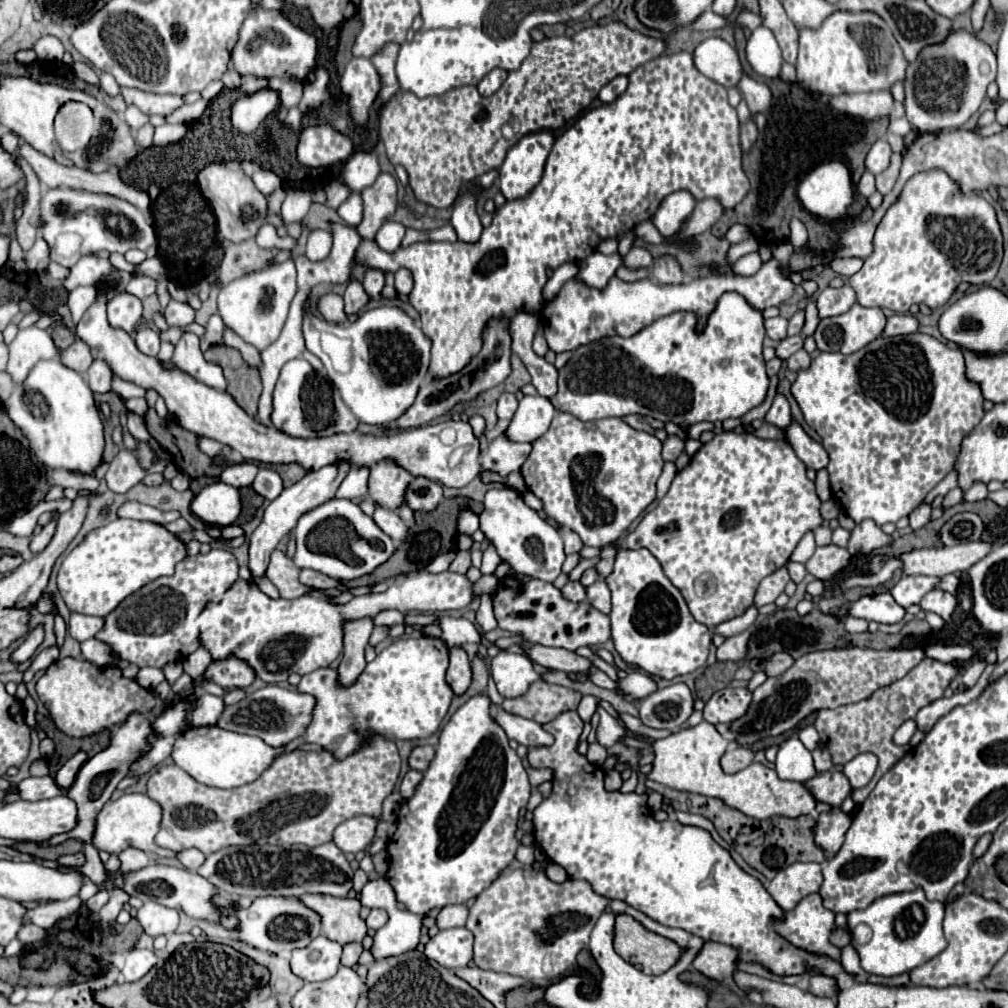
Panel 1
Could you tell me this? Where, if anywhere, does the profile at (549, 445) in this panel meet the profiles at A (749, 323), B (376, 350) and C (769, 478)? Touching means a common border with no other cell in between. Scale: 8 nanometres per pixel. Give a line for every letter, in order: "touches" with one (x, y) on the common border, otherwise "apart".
A: touches (588, 421)
B: apart
C: touches (633, 526)

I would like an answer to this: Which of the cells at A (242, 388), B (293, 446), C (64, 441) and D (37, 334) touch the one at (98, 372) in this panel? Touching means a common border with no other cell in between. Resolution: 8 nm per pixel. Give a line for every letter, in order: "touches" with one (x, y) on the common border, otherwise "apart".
A: apart
B: touches (106, 364)
C: touches (87, 384)
D: apart

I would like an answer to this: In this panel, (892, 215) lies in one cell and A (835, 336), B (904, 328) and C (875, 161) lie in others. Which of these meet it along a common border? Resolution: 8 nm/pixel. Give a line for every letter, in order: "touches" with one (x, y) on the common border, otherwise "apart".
A: touches (871, 307)
B: touches (899, 313)
C: apart

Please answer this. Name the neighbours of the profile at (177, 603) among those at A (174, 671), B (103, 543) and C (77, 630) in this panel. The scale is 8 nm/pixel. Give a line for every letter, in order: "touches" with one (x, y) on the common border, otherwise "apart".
A: touches (169, 662)
B: touches (144, 585)
C: touches (99, 628)

